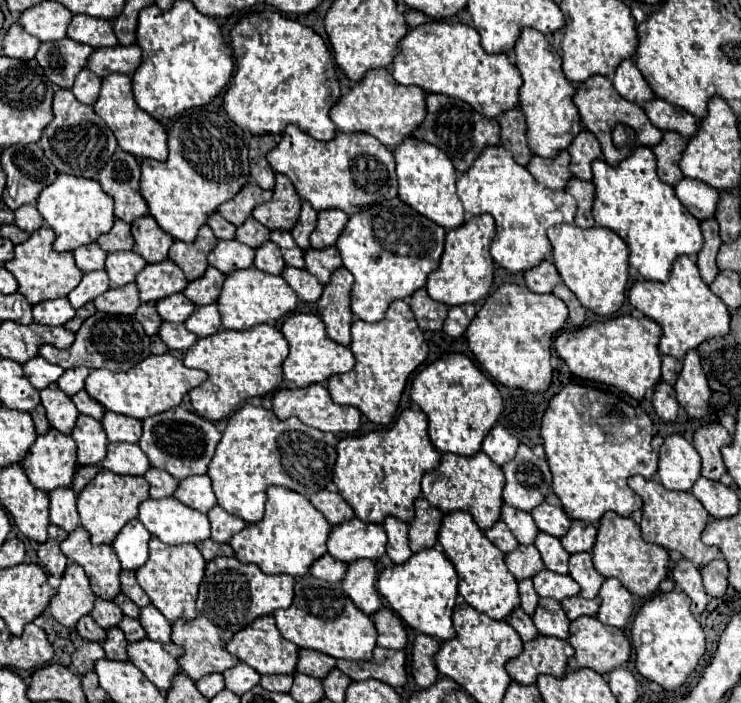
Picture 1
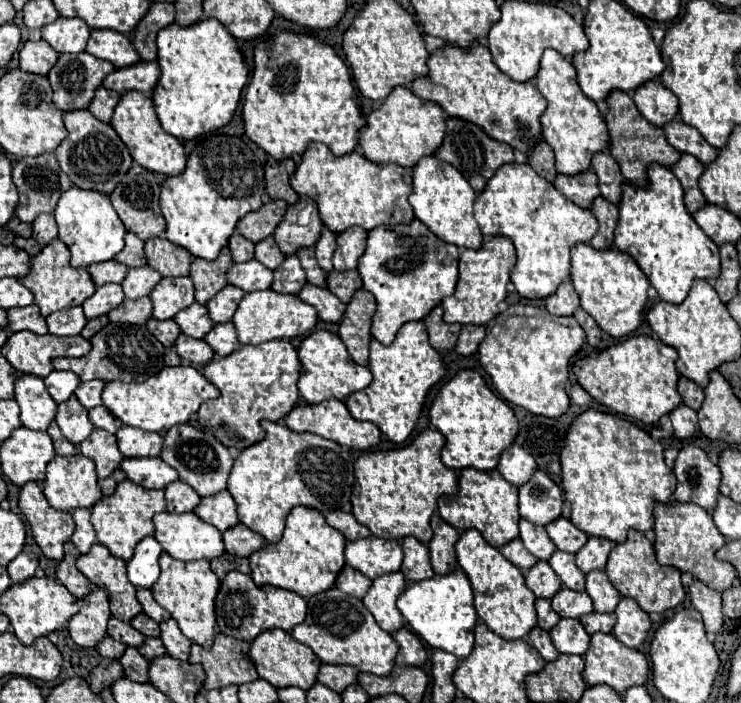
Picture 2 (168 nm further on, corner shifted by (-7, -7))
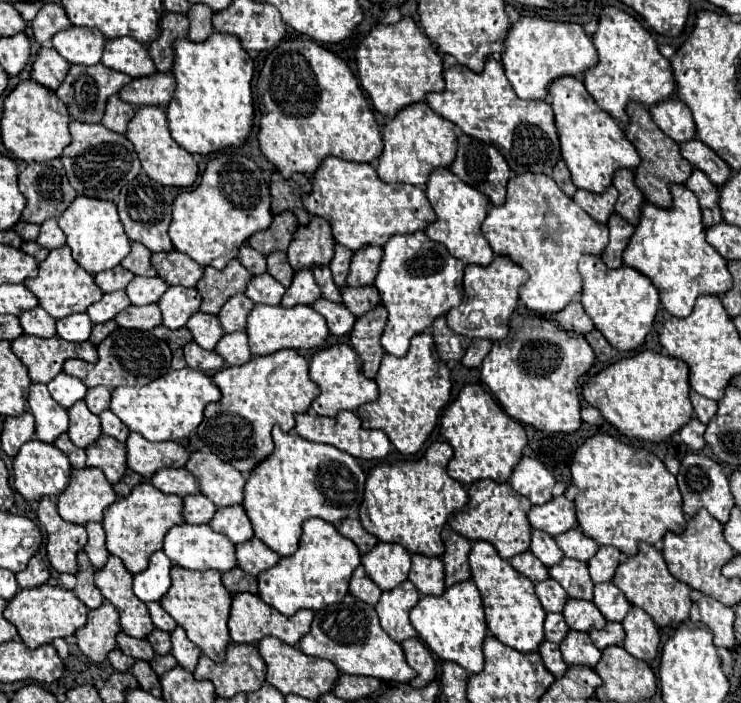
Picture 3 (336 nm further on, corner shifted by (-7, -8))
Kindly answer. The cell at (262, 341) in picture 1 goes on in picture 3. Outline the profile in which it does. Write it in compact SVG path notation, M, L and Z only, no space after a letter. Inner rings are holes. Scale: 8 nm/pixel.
M279 349L271 355L253 357L239 367L223 367L213 375L213 381L223 397L217 403L207 405L197 435L211 451L215 451L215 455L229 461L245 477L259 461L271 455L273 425L291 431L295 425L293 415L305 413L319 393L319 387L309 379L309 363L295 349Z

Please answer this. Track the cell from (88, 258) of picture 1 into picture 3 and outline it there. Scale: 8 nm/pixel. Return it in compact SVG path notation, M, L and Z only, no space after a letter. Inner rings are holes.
M117 265L113 269L107 269L107 271L101 271L99 275L95 275L95 283L101 287L103 293L125 289L131 279L133 279L133 273L123 269L121 265Z

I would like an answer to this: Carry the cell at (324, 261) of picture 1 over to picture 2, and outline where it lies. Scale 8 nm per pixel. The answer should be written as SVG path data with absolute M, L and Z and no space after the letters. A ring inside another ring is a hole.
M333 272L327 276L329 290L341 300L341 302L351 302L353 292L363 288L363 280L359 280L359 272Z

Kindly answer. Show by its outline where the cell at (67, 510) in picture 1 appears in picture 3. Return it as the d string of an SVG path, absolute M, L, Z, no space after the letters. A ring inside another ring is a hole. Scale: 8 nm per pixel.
M93 521L87 523L85 529L87 529L87 543L85 543L83 551L91 559L93 567L103 567L109 557L109 551L105 547L105 531L103 531L101 523L93 523Z

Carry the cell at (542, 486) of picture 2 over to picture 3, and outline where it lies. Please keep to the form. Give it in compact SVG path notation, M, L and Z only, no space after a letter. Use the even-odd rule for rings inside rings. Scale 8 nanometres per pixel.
M559 495L543 505L533 505L527 511L527 519L531 527L555 537L575 525L575 505L565 495Z

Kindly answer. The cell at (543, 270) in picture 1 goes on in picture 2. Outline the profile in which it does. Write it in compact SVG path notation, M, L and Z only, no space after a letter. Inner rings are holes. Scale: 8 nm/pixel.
M571 280L563 282L553 296L545 298L545 308L553 316L573 316L573 312L579 308L579 296L577 296Z

